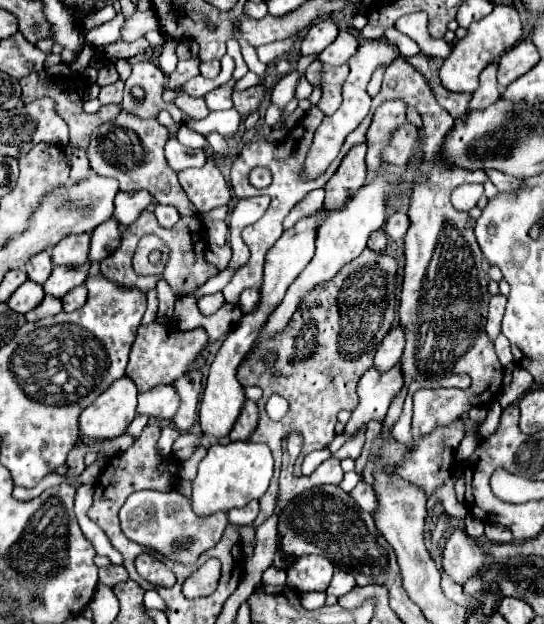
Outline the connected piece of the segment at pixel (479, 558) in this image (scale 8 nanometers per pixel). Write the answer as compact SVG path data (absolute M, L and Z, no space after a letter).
M452 530L448 534L448 548L444 548L444 554L442 554L442 562L444 562L444 570L458 582L458 584L464 584L466 580L478 576L478 572L484 572L486 568L486 552L484 548L470 536L464 534L464 530Z

